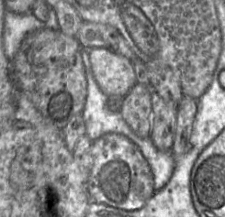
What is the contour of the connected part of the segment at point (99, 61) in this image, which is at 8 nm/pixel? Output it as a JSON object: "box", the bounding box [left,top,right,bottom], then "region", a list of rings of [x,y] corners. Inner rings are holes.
{"box":[88,47,137,97],"region":[[[102,47],[89,49],[88,55],[93,76],[108,97],[125,97],[137,83],[134,66],[127,57]]]}

